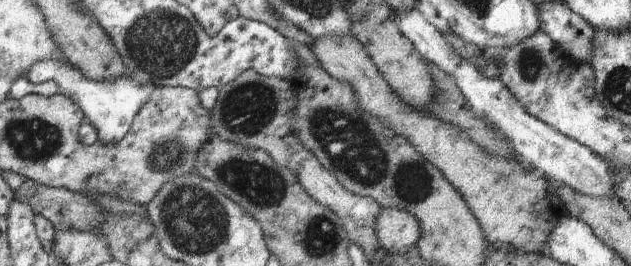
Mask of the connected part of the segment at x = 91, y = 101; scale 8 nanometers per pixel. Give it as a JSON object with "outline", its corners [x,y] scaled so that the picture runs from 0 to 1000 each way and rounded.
{"outline":[[[65,226],[46,259],[43,282],[55,316],[76,301],[87,305],[94,320],[95,350],[117,368],[127,421],[139,440],[143,466],[151,477],[155,526],[166,541],[184,538],[200,515],[212,440],[236,376],[238,357],[230,335],[238,312],[223,312],[206,286],[162,308],[141,301],[124,256],[94,226]]]}

